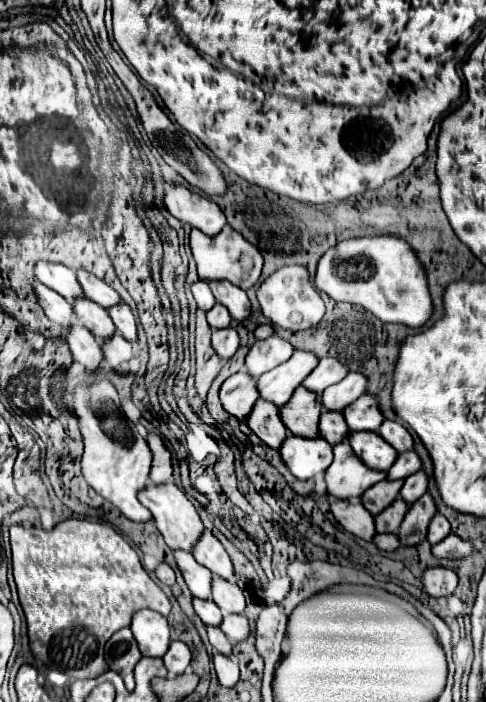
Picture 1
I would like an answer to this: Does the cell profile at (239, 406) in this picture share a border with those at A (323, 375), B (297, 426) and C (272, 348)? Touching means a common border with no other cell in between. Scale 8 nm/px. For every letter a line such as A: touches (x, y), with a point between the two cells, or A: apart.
A: apart
B: apart
C: touches (250, 375)

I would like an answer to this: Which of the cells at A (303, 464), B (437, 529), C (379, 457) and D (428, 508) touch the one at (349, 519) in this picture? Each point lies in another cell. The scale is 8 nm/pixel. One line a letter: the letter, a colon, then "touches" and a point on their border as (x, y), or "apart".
A: apart
B: apart
C: apart
D: apart

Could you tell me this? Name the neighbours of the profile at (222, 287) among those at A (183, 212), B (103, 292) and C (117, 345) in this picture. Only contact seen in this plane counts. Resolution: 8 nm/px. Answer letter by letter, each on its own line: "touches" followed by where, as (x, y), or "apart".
A: apart
B: apart
C: apart

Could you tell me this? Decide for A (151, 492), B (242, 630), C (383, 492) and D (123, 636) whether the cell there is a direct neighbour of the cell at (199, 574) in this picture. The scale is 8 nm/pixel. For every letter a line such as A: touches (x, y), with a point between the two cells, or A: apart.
A: touches (182, 550)
B: apart
C: apart
D: apart

